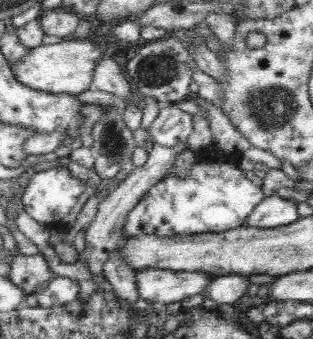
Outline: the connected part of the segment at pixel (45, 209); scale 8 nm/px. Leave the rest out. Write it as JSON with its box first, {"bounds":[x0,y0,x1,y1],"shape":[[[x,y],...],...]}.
{"bounds":[22,167,85,227],"shape":[[[45,167],[30,178],[26,191],[22,194],[22,207],[38,223],[52,227],[52,222],[64,220],[70,214],[81,194],[85,191],[85,186],[84,182],[71,176],[68,168]]]}

